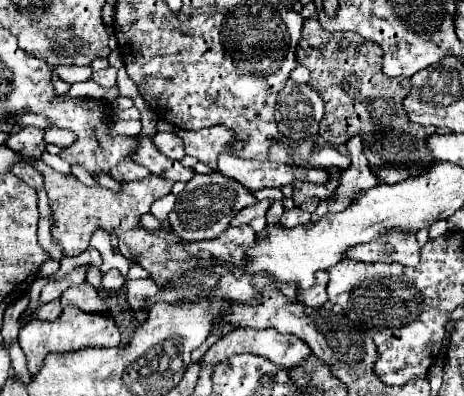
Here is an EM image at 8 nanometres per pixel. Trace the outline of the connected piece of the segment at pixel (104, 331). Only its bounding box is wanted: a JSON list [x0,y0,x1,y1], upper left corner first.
[18,306,120,376]

